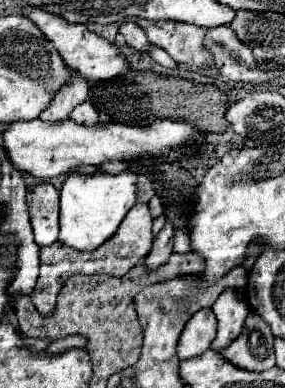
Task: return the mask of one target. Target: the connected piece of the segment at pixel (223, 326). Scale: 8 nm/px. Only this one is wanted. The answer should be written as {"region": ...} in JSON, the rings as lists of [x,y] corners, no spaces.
{"region":[[[230,289],[218,297],[218,301],[212,305],[212,311],[218,319],[218,335],[212,341],[212,349],[222,351],[240,335],[250,307],[234,295],[234,289]]]}

